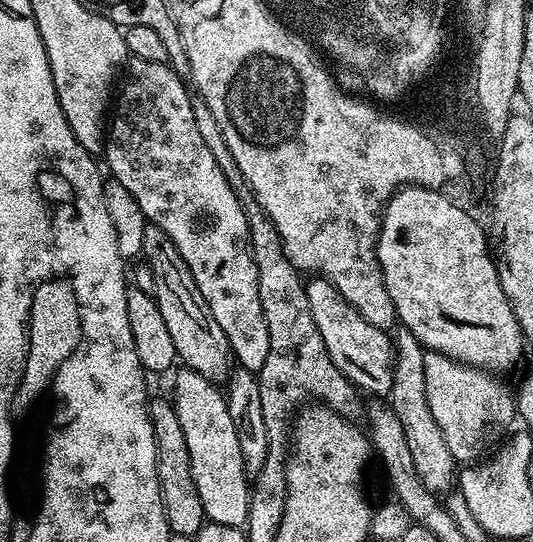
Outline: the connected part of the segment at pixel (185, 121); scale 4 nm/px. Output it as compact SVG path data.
M137 57L127 62L123 81L110 113L103 160L108 160L108 169L115 181L134 195L138 207L142 207L142 215L170 235L186 267L190 267L194 283L198 283L198 291L202 291L202 299L206 299L206 307L210 307L210 315L214 315L218 327L226 331L228 348L239 368L259 374L270 351L270 331L266 331L262 303L258 299L258 267L248 241L248 220L226 175L222 175L222 167L218 167L218 159L210 155L210 147L206 147L198 131L193 94L185 78L178 76L171 64L146 63L146 59Z

